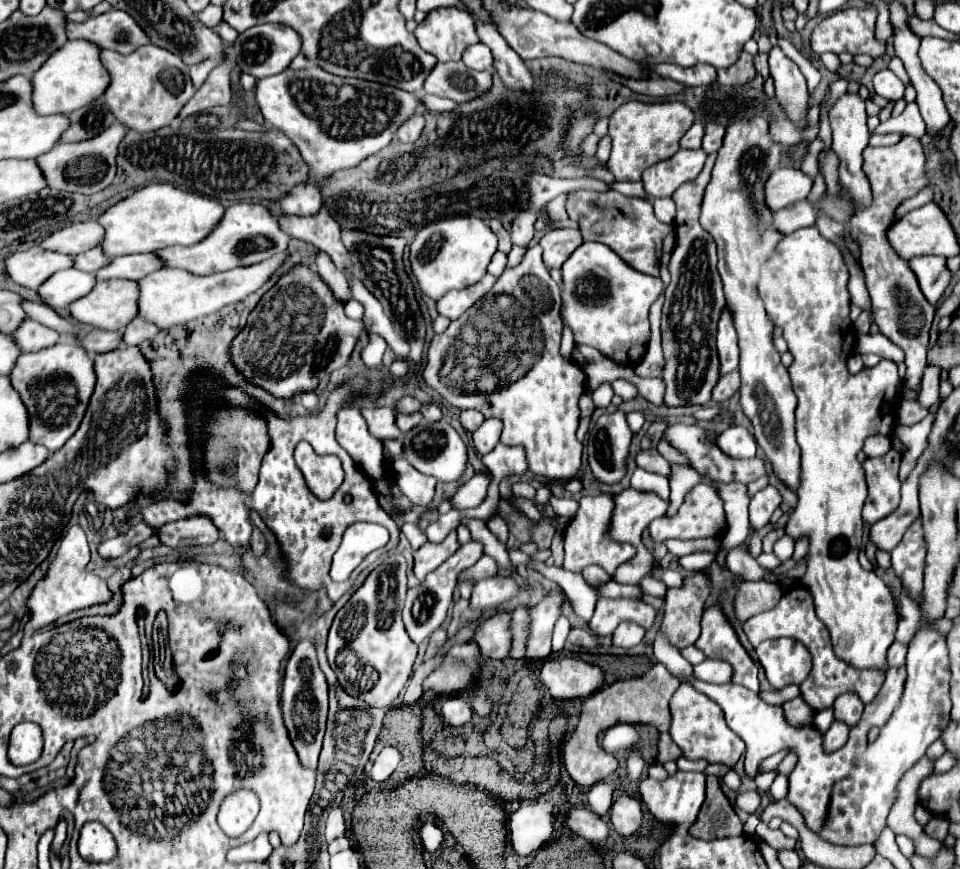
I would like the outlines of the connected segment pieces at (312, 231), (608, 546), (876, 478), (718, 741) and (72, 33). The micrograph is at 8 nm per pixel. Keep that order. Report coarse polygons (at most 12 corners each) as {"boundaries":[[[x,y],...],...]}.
{"boundaries":[[[326,204],[316,216],[282,214],[280,228],[350,266],[340,226]],[[610,494],[582,496],[564,530],[564,570],[616,568],[632,544],[606,538]],[[900,452],[862,462],[868,498],[862,520],[900,504]],[[692,684],[670,700],[670,736],[690,760],[734,766],[744,742]],[[126,12],[120,18],[68,24],[68,40],[130,54],[148,36]]]}

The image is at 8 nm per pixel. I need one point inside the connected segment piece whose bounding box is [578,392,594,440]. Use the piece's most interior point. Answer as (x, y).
(586, 406)

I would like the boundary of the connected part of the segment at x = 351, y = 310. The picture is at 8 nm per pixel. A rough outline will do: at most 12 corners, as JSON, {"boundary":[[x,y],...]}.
{"boundary":[[348,300],[346,316],[362,320],[364,306],[356,300]]}

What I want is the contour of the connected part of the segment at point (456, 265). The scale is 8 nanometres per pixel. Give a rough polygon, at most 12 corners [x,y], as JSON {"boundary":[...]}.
{"boundary":[[476,216],[431,222],[410,244],[420,290],[438,300],[486,274],[496,234]]}

